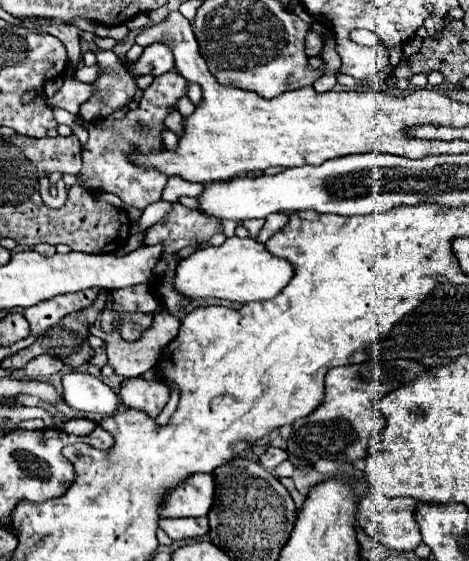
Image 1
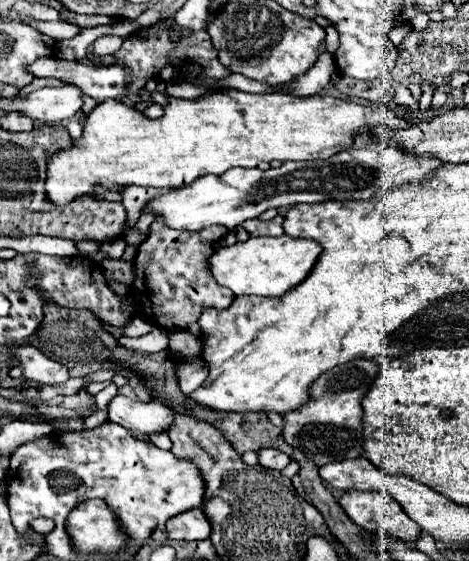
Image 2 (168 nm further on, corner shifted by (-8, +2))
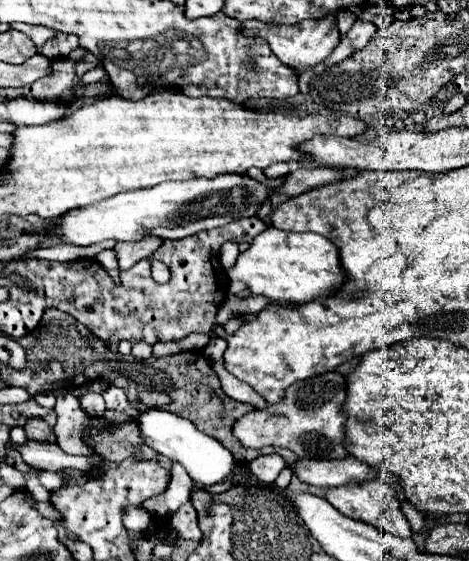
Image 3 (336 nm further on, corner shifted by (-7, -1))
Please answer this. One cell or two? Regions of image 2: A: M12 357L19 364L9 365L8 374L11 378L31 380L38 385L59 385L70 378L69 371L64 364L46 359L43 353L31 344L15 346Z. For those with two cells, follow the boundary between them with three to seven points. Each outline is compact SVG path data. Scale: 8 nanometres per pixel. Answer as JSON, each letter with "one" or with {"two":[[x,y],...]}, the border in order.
{"A":"one"}

